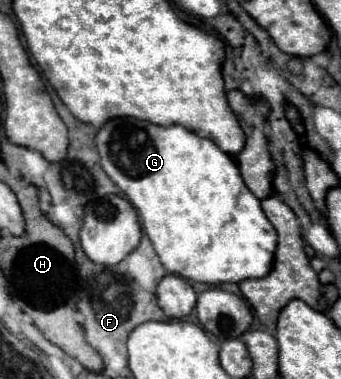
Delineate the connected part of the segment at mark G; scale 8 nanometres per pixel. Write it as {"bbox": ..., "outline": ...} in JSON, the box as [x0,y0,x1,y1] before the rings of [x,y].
{"bbox":[95,119,277,285],"outline":[[[111,119],[95,137],[97,151],[105,173],[127,195],[141,217],[141,225],[149,235],[163,267],[177,277],[207,285],[241,283],[245,279],[261,279],[273,267],[277,231],[261,209],[261,201],[249,193],[237,173],[233,157],[223,153],[213,141],[203,139],[181,125],[159,127],[139,119]]]}

